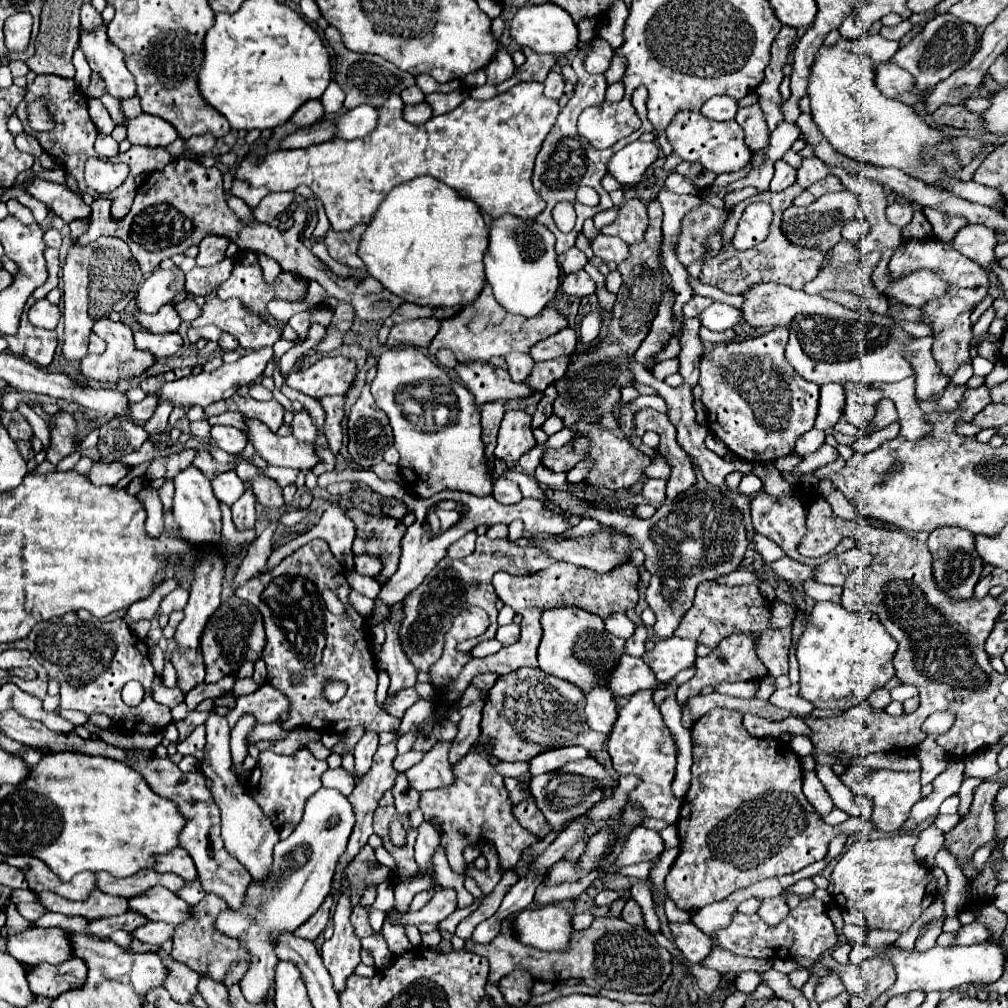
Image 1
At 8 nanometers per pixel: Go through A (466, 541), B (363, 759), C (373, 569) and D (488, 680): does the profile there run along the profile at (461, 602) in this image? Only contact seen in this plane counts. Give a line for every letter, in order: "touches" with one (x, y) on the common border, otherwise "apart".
A: touches (464, 557)
B: apart
C: apart
D: apart

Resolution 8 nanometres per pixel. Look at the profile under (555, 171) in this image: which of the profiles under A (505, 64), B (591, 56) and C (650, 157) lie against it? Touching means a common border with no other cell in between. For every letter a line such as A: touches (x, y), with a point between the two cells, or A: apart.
A: apart
B: touches (583, 64)
C: touches (618, 151)

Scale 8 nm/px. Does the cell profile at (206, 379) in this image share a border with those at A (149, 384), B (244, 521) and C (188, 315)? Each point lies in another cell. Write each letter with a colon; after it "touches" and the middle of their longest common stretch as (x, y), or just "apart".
A: touches (171, 381)
B: apart
C: apart

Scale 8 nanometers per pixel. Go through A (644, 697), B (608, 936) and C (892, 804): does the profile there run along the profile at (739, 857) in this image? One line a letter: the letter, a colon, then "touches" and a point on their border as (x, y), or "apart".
A: touches (679, 812)
B: apart
C: touches (875, 826)

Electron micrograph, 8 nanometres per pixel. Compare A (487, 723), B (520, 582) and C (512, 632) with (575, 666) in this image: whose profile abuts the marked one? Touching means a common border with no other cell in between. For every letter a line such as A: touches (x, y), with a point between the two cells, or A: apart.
A: touches (562, 678)
B: touches (556, 607)
C: apart

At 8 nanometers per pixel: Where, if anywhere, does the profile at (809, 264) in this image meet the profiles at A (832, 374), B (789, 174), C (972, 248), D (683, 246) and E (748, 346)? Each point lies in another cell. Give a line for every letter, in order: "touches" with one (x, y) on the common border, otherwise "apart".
A: touches (773, 282)
B: touches (782, 189)
C: apart
D: touches (725, 220)
E: apart

